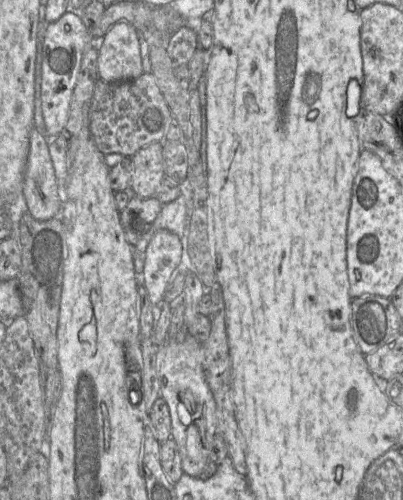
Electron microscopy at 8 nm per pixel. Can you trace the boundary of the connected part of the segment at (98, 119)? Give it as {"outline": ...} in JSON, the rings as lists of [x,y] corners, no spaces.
{"outline":[[[142,73],[132,81],[108,83],[97,79],[89,110],[89,130],[97,149],[103,154],[118,153],[132,157],[153,142],[163,142],[172,114],[152,73]]]}

